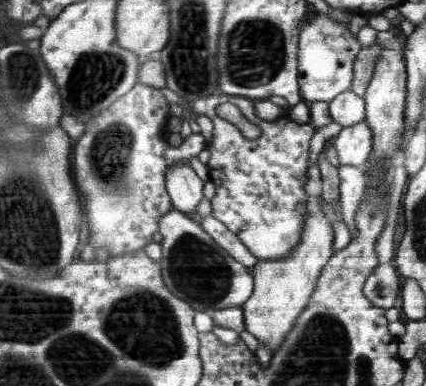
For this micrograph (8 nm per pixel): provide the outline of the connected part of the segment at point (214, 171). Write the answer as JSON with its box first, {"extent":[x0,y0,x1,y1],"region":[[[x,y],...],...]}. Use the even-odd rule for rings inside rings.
{"extent":[191,93,315,259],"region":[[[221,93],[197,99],[191,105],[193,112],[206,115],[214,125],[209,143],[210,157],[206,164],[209,181],[216,189],[213,199],[210,199],[212,216],[222,221],[259,259],[288,256],[302,239],[306,221],[303,219],[306,213],[297,213],[295,207],[305,199],[303,185],[309,181],[309,176],[305,175],[309,141],[315,129],[311,123],[293,125],[293,121],[283,115],[270,121],[257,119],[253,99],[247,97]],[[221,103],[237,105],[247,121],[260,127],[261,135],[256,139],[241,137],[233,123],[215,115],[215,109]]]}

